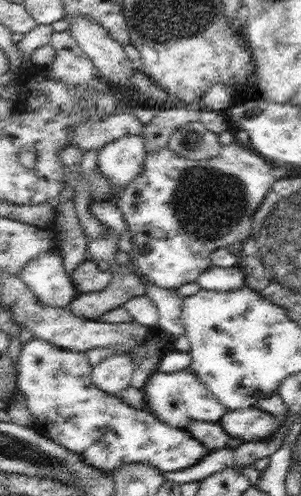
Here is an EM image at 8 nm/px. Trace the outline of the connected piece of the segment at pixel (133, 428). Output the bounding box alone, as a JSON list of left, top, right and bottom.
[18,338,211,473]

